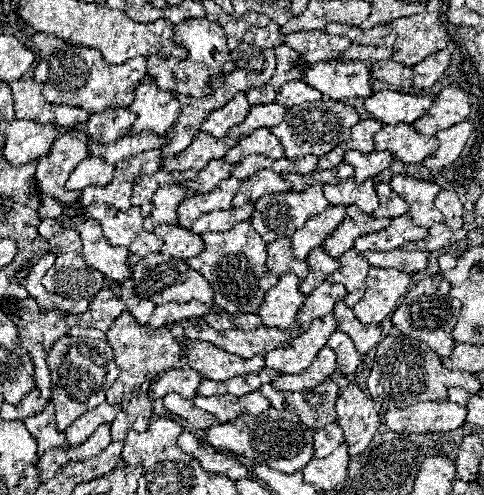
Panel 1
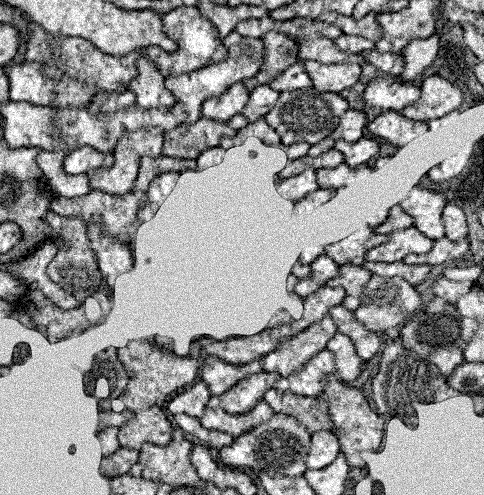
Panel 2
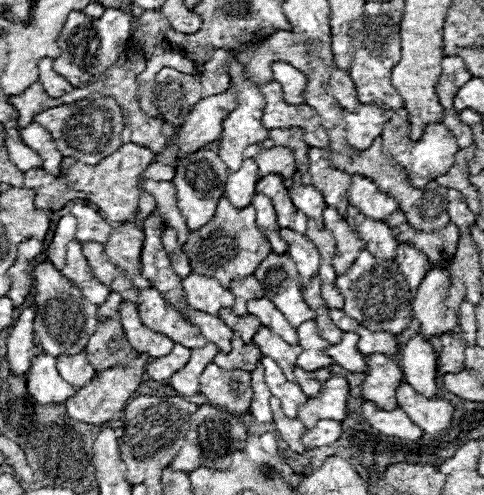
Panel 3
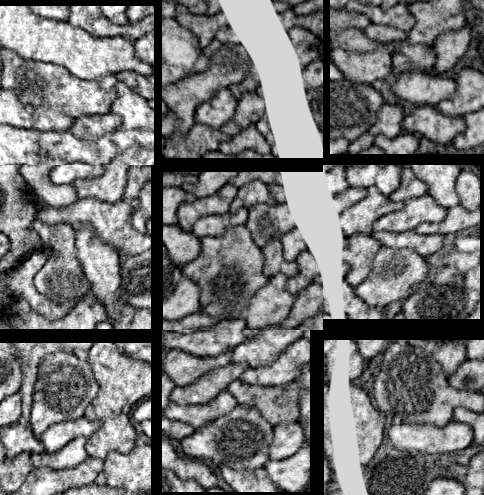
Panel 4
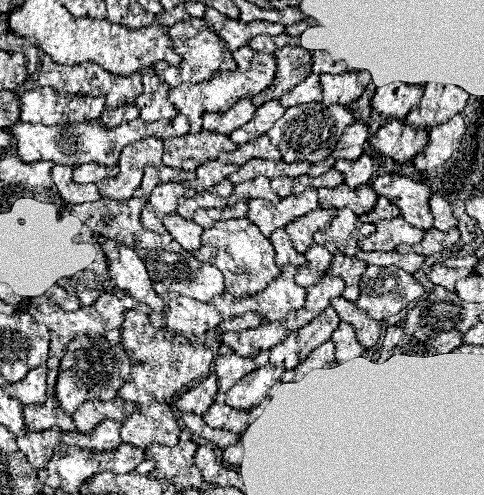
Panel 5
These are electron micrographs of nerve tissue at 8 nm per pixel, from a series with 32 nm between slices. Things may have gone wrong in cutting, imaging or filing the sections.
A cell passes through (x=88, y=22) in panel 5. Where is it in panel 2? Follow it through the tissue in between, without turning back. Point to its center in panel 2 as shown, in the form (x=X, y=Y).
(x=60, y=12)

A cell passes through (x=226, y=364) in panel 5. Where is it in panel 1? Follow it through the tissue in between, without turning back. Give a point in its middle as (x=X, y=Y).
(x=214, y=363)

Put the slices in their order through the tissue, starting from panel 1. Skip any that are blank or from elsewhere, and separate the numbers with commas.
1, 3, 4, 2, 5

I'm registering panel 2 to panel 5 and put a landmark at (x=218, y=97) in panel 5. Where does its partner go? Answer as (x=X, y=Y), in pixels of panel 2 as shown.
(x=214, y=84)

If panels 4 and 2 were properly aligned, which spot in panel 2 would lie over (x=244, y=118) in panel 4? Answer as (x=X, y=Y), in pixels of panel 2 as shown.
(x=253, y=112)

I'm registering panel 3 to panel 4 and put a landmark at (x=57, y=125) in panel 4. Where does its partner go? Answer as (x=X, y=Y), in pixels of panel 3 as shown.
(x=341, y=59)

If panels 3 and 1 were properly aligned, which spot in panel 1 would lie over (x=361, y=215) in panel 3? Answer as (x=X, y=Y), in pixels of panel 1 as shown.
(x=241, y=126)

